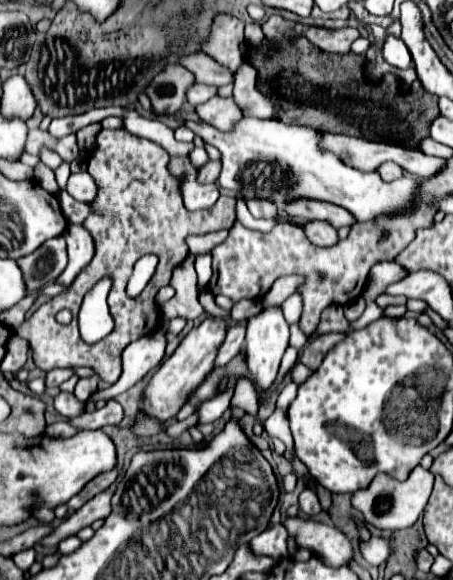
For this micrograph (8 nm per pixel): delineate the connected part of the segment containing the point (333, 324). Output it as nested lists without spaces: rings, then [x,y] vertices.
[[[331,305],[323,311],[321,323],[319,323],[319,335],[329,333],[329,331],[339,331],[339,333],[353,333],[349,319],[343,315],[343,307]]]

